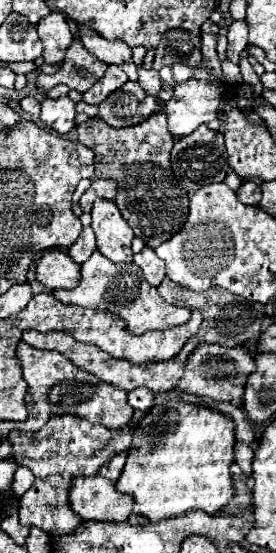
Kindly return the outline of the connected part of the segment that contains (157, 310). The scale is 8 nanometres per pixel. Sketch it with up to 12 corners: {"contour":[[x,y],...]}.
{"contour":[[82,263],[64,305],[106,309],[132,335],[188,323],[134,263]]}

